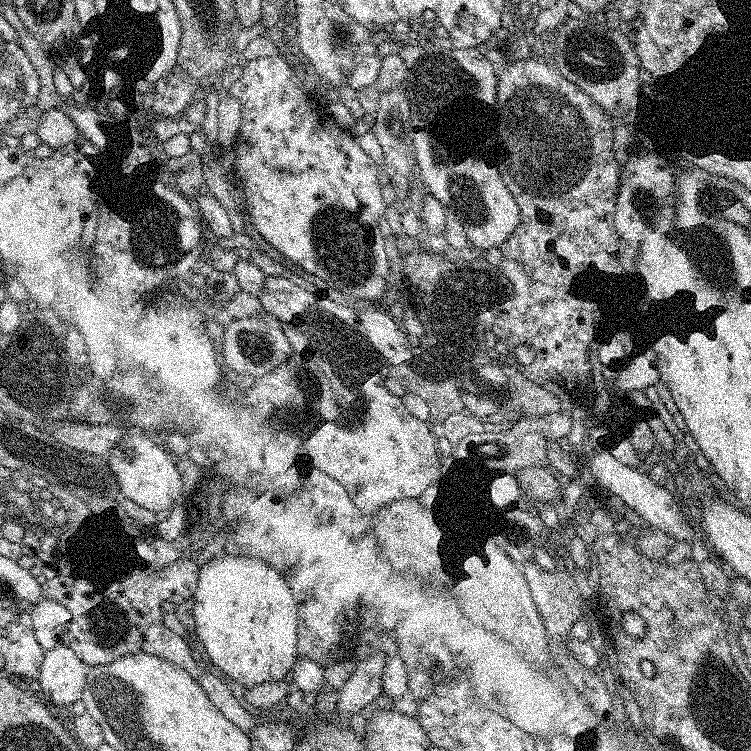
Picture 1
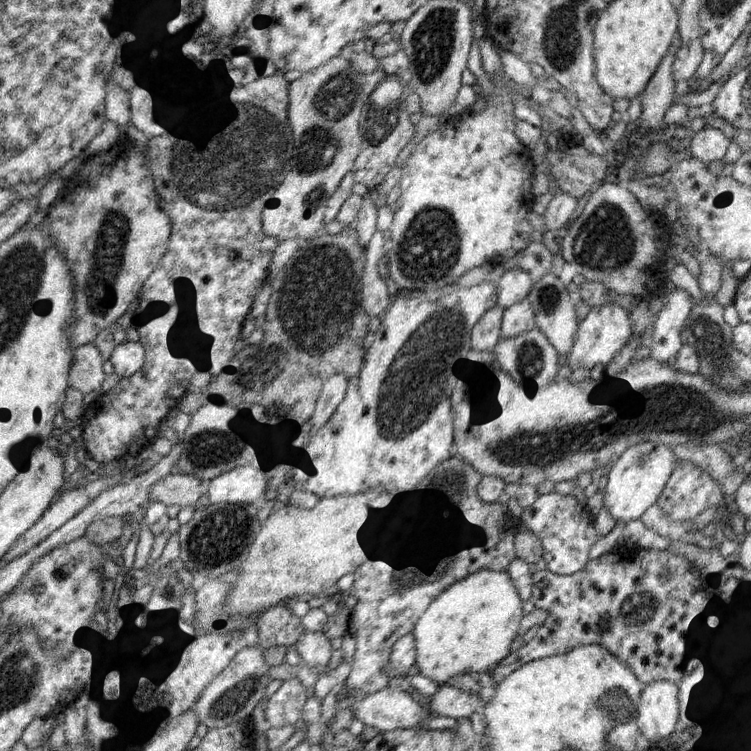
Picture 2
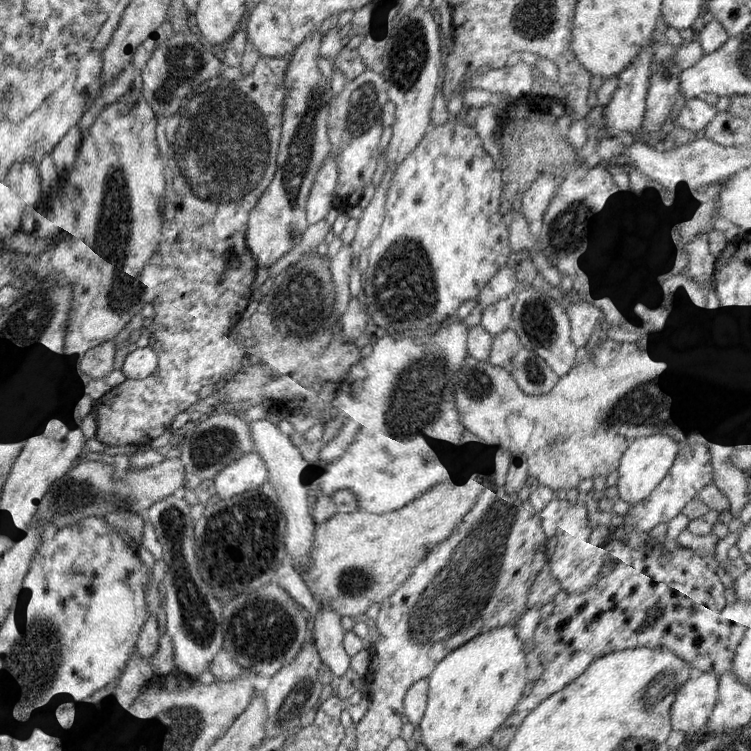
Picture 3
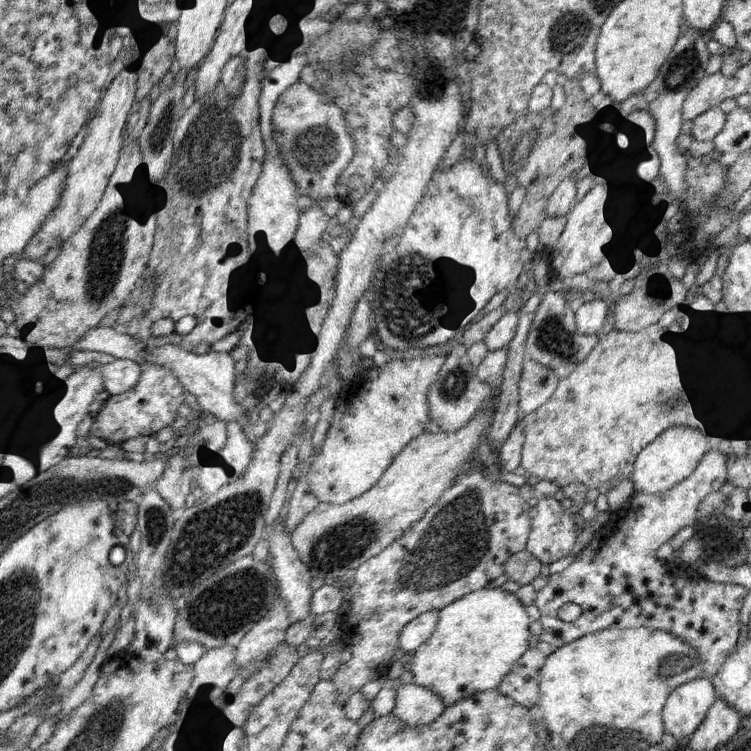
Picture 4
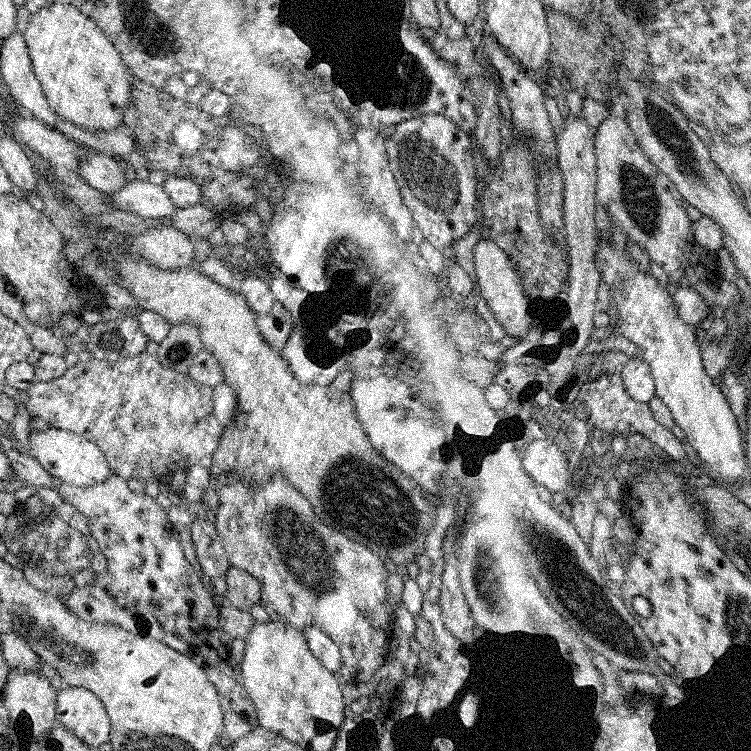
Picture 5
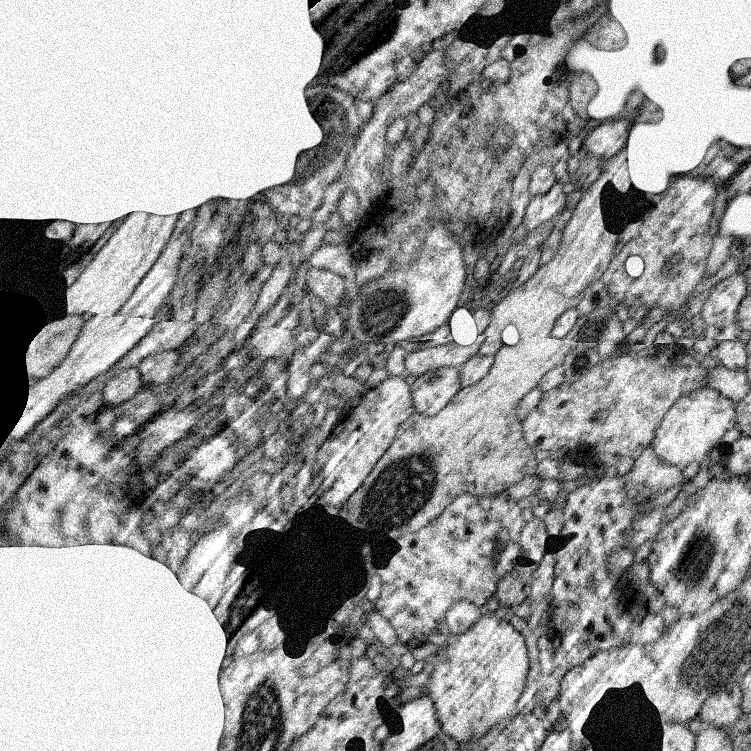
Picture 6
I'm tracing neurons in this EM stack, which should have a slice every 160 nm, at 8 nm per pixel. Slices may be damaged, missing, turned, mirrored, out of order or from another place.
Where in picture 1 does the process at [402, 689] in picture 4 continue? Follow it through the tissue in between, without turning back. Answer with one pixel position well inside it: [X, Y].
[220, 696]

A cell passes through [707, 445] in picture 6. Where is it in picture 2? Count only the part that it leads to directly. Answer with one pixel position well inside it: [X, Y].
[636, 480]

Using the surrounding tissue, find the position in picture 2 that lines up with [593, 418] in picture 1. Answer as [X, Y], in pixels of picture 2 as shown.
[147, 415]

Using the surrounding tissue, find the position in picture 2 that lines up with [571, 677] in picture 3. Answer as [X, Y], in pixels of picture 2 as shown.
[556, 648]

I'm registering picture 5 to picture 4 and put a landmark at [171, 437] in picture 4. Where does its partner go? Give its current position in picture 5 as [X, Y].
[587, 444]

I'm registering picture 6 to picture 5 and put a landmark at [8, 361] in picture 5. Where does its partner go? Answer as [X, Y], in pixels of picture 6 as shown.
[701, 329]

